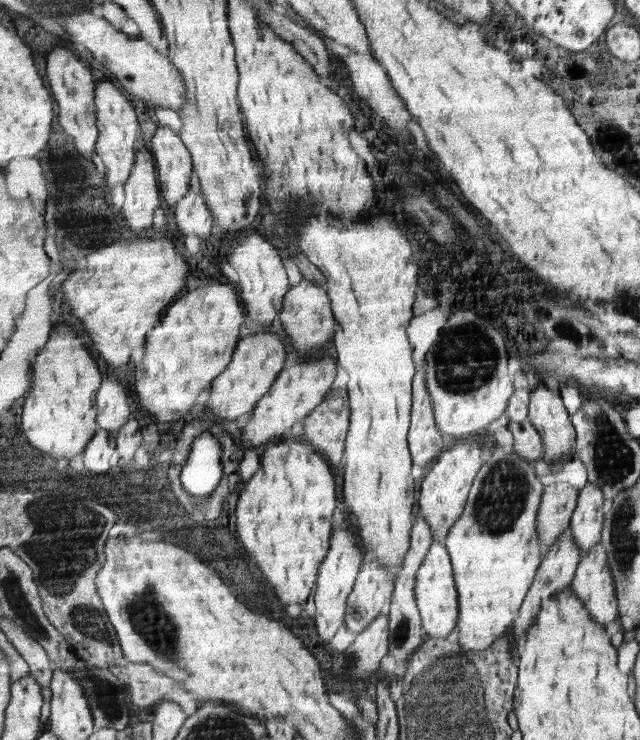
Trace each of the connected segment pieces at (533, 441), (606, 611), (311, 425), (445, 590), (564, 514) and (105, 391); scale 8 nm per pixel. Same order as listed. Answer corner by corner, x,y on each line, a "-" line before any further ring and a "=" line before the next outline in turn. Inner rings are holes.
528,417
521,422
508,420
507,429
512,434
512,448
528,461
541,460
546,451
544,438
=
603,541
582,555
571,588
583,602
585,610
591,612
595,622
606,629
614,628
620,607
615,594
614,572
=
330,389
326,398
303,421
303,433
333,466
346,466
346,442
350,434
349,390
=
435,541
431,545
417,575
415,596
425,637
453,639
459,620
459,591
452,558
445,543
=
555,482
544,490
538,514
538,531
545,554
551,545
570,528
576,511
580,490
572,484
=
109,372
98,392
96,407
99,428
116,435
131,416
131,403
127,386
119,382
119,375

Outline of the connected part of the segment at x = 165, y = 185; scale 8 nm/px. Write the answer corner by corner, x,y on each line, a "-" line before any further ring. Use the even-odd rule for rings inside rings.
169,126
159,127
151,143
163,201
175,206
190,189
194,171
192,152
185,146
182,136

